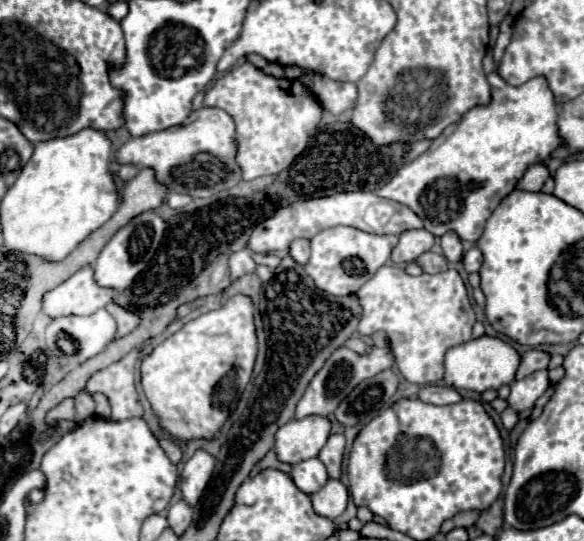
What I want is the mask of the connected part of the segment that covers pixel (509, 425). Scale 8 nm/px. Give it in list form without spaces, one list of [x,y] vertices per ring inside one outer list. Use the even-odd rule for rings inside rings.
[[[548,370],[534,372],[522,380],[514,380],[510,386],[508,408],[500,414],[504,430],[512,430],[518,424],[518,418],[524,410],[532,410],[534,402],[544,394],[548,388]]]

